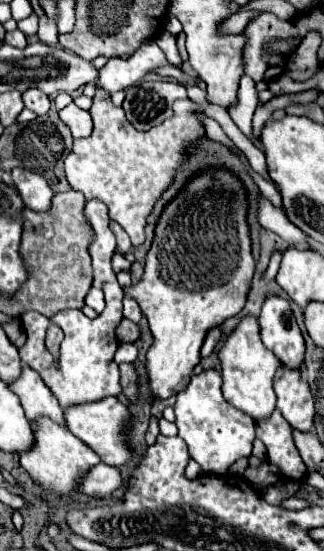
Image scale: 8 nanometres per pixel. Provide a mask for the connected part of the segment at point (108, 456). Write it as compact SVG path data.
M107 396L97 402L69 406L63 410L63 416L65 416L65 426L71 430L71 434L75 434L81 442L85 442L91 450L95 450L95 454L101 458L103 464L121 466L131 458L131 450L125 444L125 434L123 434L125 424L129 420L129 412L117 398Z

